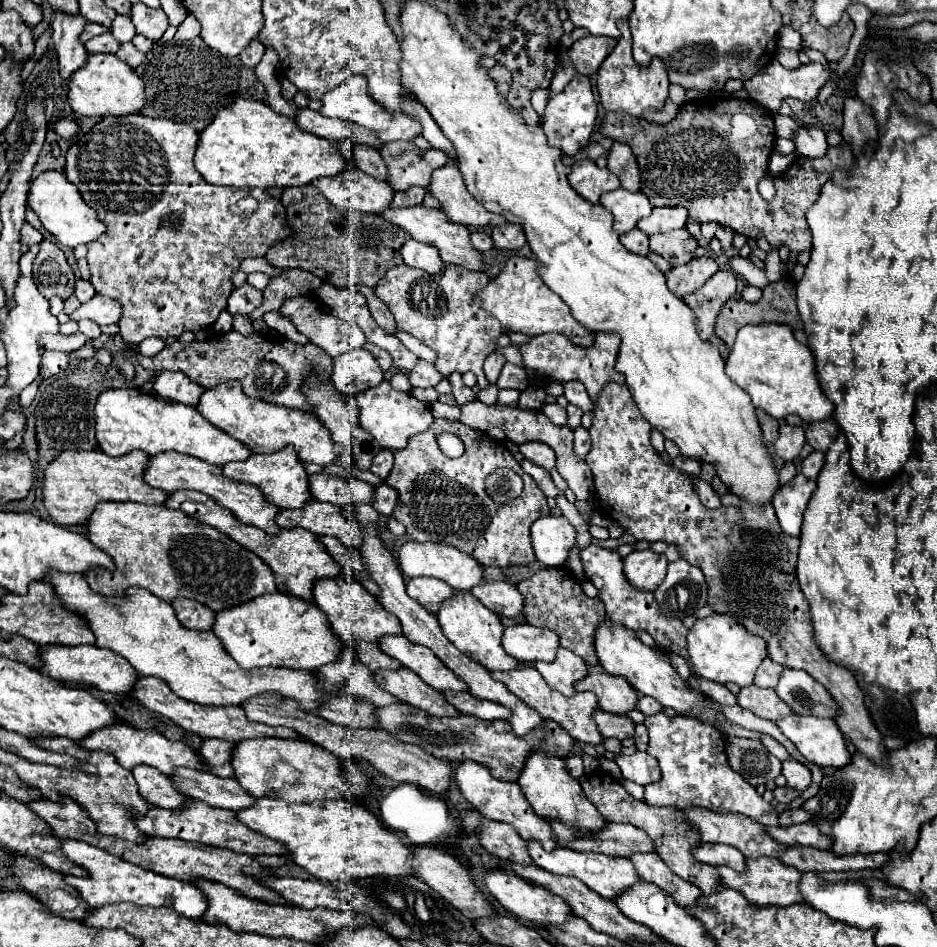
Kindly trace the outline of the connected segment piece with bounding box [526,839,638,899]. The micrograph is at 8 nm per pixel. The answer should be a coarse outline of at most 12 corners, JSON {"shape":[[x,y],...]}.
{"shape":[[526,841],[532,861],[552,875],[576,877],[614,899],[638,875],[624,857],[544,851]]}

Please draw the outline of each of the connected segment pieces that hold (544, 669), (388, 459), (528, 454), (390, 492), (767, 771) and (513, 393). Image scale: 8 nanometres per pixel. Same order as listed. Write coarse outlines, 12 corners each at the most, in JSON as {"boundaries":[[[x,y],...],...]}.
{"boundaries":[[[558,647],[552,663],[532,663],[546,683],[574,695],[588,669],[572,651]],[[382,449],[370,471],[386,479],[394,467],[392,451]],[[544,443],[520,445],[528,461],[554,469],[556,455]],[[380,483],[374,489],[374,507],[380,515],[392,515],[398,493]],[[730,735],[730,767],[754,787],[776,779],[780,761],[754,739]],[[500,389],[498,405],[516,407],[520,391]]]}

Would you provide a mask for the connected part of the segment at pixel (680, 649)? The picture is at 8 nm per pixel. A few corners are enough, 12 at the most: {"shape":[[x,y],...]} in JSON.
{"shape":[[582,549],[588,579],[610,621],[644,629],[686,657],[688,629],[658,611],[652,593],[628,587],[622,557]]}

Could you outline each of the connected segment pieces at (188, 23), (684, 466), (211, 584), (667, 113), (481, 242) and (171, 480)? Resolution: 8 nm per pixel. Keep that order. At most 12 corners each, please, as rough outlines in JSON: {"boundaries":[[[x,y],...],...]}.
{"boundaries":[[[186,13],[174,39],[188,41],[200,31],[198,21]],[[674,459],[680,471],[700,473],[698,459]],[[98,503],[116,563],[96,593],[144,587],[220,611],[276,591],[258,555],[184,511]],[[668,98],[660,111],[648,110],[642,118],[666,124],[676,117],[680,107]],[[472,233],[472,245],[482,253],[492,247],[492,239],[484,233]],[[176,451],[148,457],[144,481],[206,493],[246,525],[278,533],[256,485]]]}

